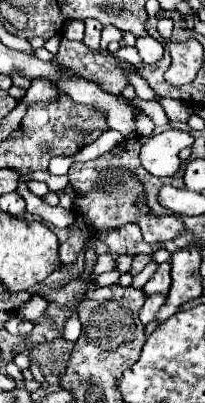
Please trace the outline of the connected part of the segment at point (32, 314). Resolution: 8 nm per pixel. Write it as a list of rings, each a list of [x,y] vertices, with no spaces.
[[[33,295],[16,313],[32,323],[37,324],[38,318],[44,314],[47,306],[48,302],[44,298],[39,295]]]

